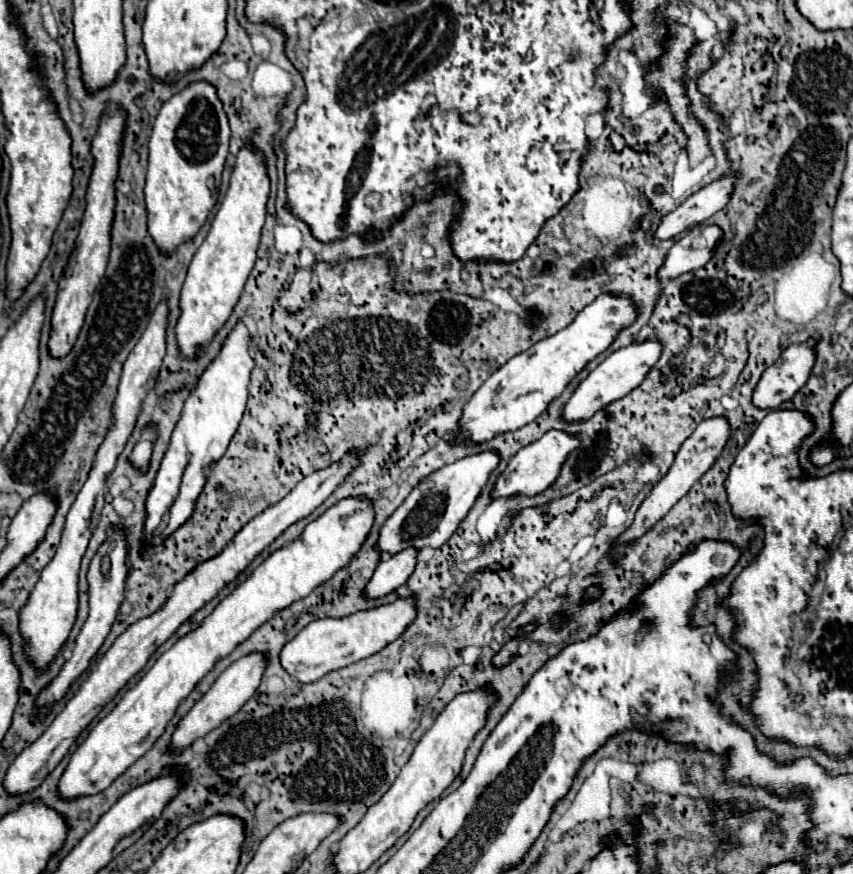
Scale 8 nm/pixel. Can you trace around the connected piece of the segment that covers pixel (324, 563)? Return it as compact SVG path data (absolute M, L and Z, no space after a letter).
M349 496L335 502L317 520L309 522L303 534L289 546L269 554L269 558L265 558L245 582L223 598L195 630L187 632L165 650L147 674L125 692L121 702L97 722L73 752L67 770L59 780L59 794L71 800L109 788L115 778L137 762L137 758L151 750L157 738L165 732L177 706L195 690L201 678L209 674L221 658L229 656L241 642L245 642L261 624L273 618L273 614L309 596L319 584L345 568L353 560L353 554L361 550L371 526L373 502Z

